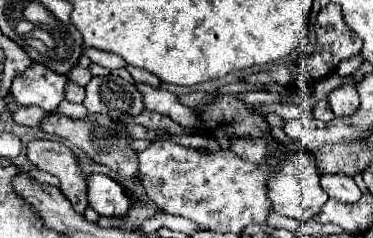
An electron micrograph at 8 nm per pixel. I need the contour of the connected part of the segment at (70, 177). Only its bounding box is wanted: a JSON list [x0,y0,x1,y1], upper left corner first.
[26,140,88,214]

